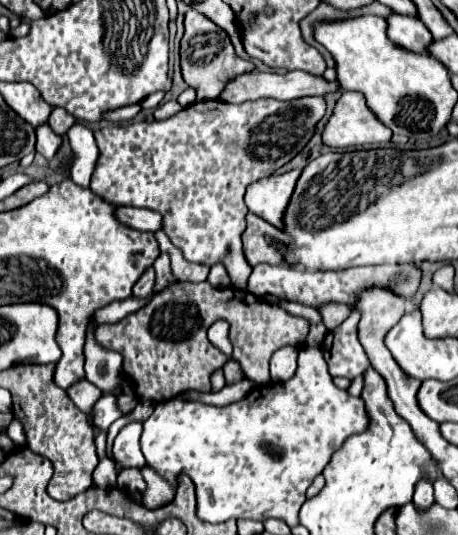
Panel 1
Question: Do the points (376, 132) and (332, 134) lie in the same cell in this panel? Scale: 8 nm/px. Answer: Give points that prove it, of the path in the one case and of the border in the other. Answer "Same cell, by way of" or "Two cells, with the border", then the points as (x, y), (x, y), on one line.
Same cell, by way of (354, 131)

